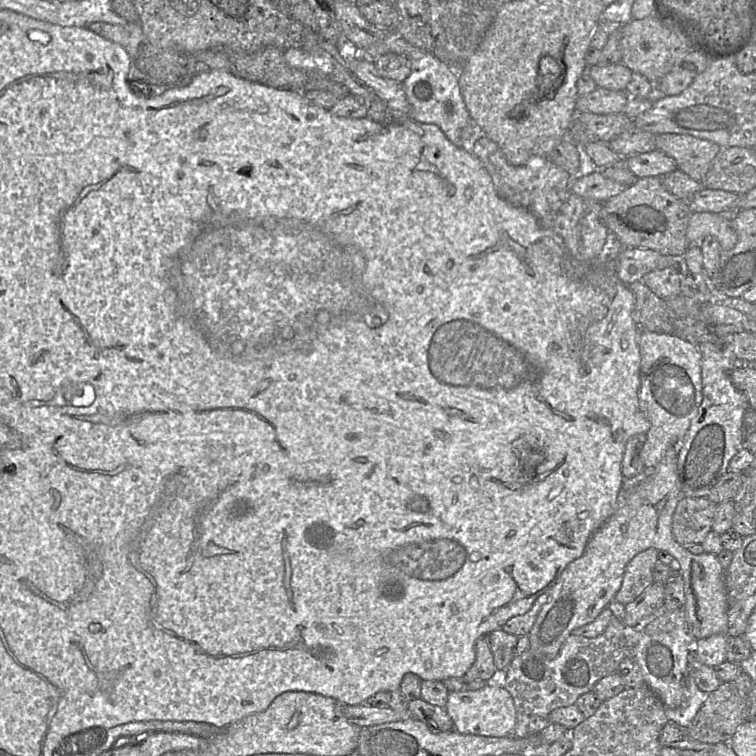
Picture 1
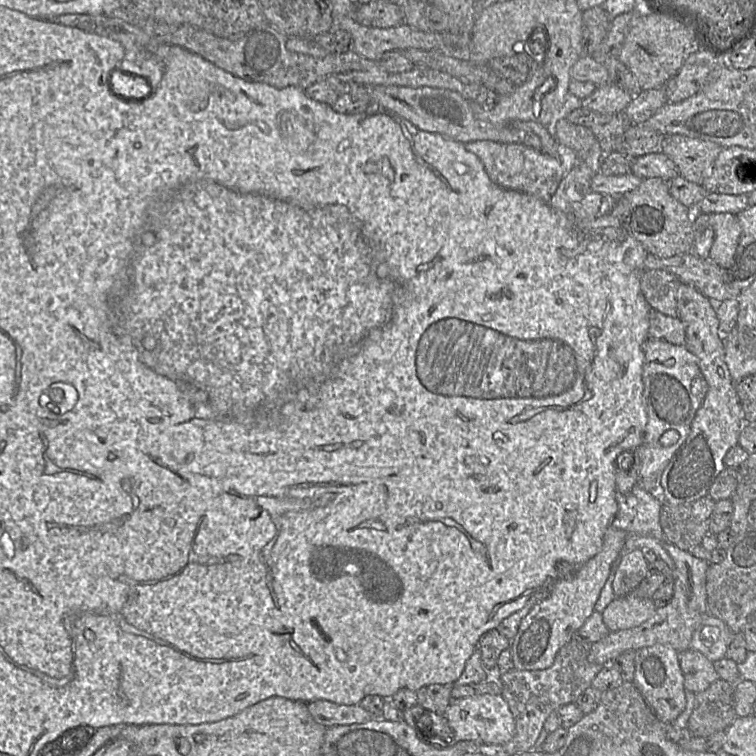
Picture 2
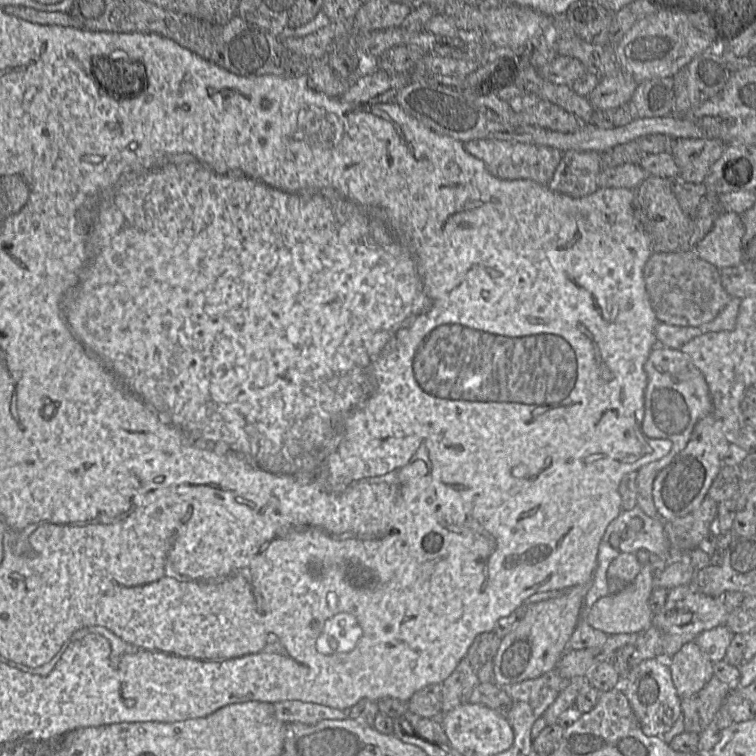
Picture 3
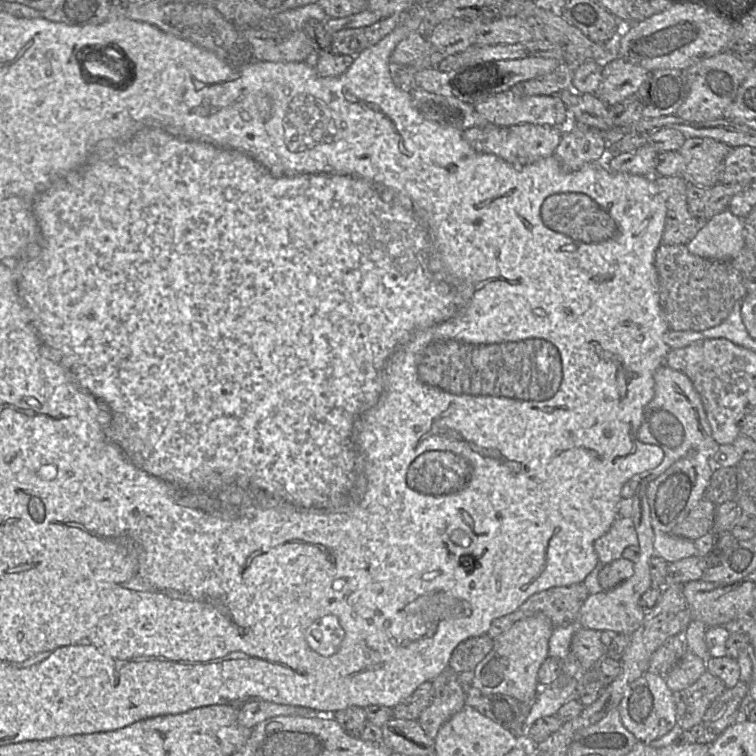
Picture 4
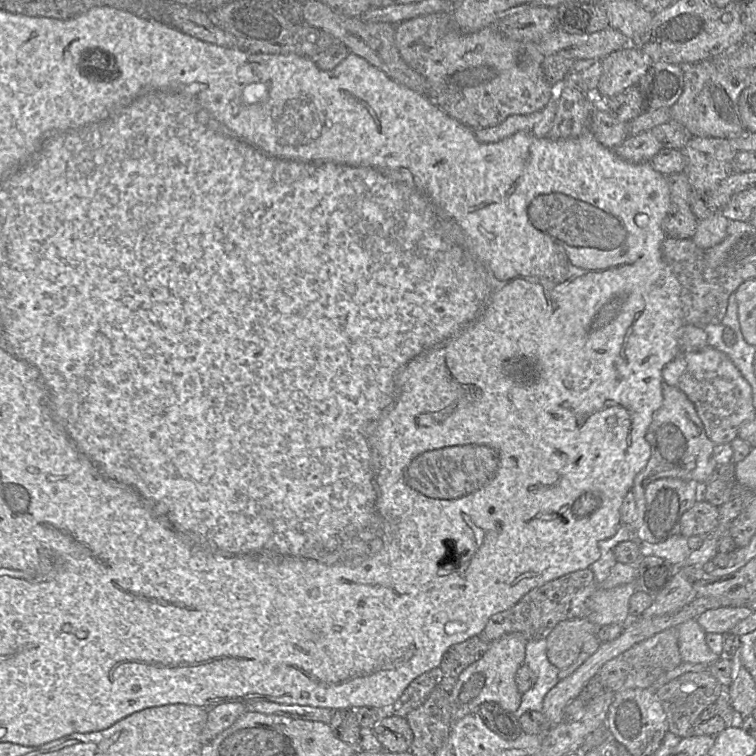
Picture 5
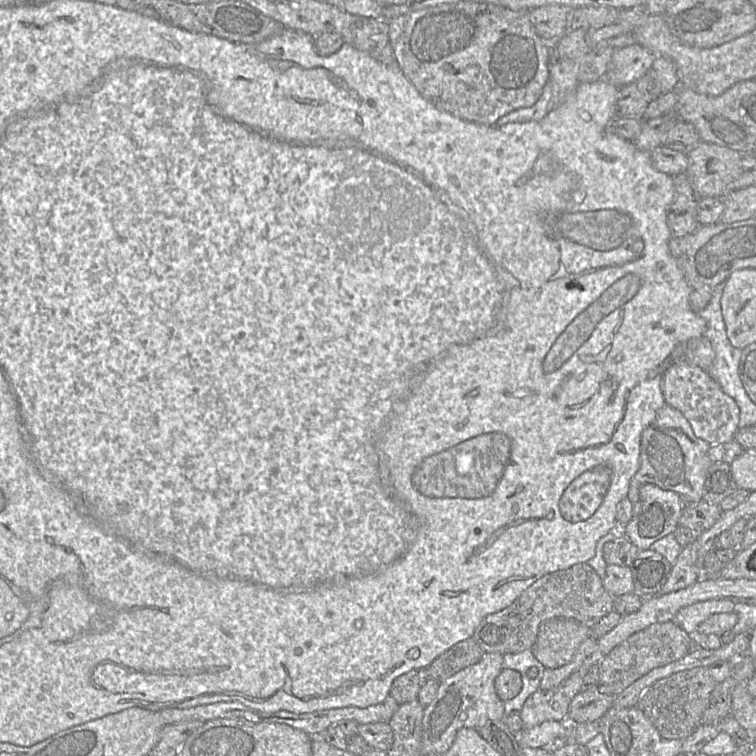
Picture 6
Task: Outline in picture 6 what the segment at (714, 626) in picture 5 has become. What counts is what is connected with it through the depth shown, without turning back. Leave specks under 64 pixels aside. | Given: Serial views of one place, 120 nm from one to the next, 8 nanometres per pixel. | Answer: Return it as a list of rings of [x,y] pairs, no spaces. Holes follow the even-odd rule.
[[[727,599],[698,602],[679,610],[672,622],[690,635],[697,632],[698,626],[711,615],[732,613],[734,606],[734,602]]]

